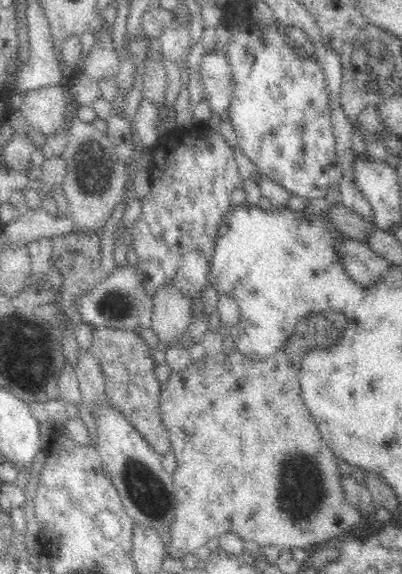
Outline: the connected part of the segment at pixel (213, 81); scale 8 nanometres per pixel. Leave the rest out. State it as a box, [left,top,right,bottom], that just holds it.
[197,50,231,121]

